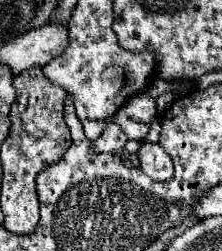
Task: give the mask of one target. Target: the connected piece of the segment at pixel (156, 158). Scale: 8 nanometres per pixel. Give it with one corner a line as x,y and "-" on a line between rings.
145,143
145,145
141,145
137,157
141,161
141,169
151,179
157,179
157,181
171,179
171,175
173,175
173,163
171,163
171,157
163,151
163,147

